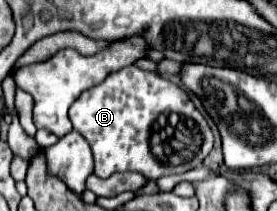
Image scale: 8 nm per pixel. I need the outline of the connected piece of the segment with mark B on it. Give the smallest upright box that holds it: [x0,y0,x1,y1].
[70,65,214,179]

